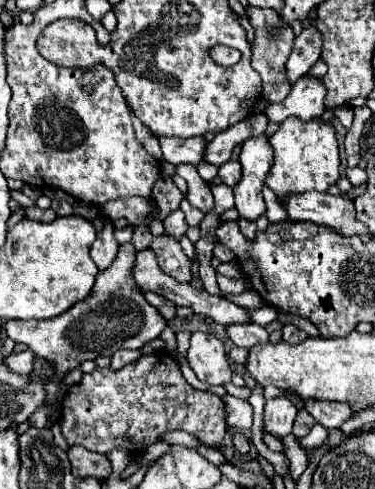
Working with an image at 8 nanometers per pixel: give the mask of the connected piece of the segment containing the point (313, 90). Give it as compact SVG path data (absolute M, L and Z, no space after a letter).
M304 75L292 85L290 95L282 101L282 105L286 109L278 109L278 103L268 105L266 117L276 123L282 123L290 115L296 115L302 121L310 121L312 117L320 117L326 109L324 107L326 93L328 93L328 89L324 87L322 79L312 77L312 75Z

